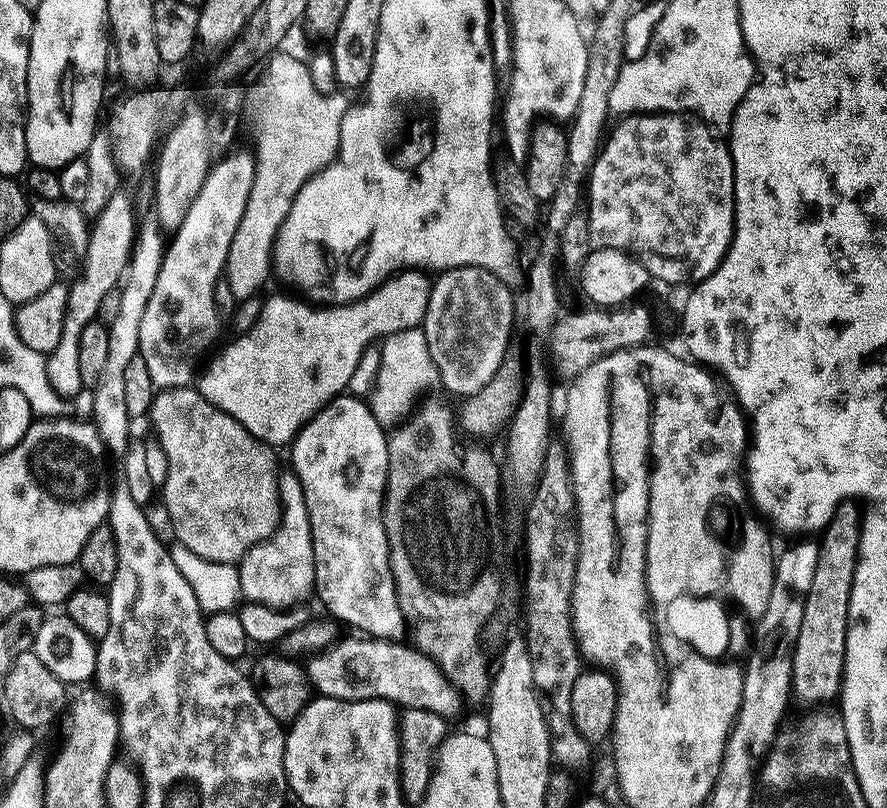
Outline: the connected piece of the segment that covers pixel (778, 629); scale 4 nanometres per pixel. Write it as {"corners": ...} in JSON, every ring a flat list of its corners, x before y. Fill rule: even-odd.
{"corners":[[796,544,784,551,776,560,776,572,774,586,771,587,770,599,766,604,766,610,758,617,754,628,754,647,745,661,743,667,743,692,737,719,729,732,727,746,724,748,724,761,728,764,728,780,732,780,732,768,736,772,744,772,744,764,754,764,754,758,761,756,775,743,779,724,788,704,792,698,792,654,797,642,797,636,802,626,802,610,804,599,808,596,810,585,814,580,814,567,817,566,817,550,819,545]]}

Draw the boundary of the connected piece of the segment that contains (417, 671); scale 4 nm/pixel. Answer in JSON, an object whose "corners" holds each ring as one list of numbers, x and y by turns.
{"corners":[[375,638,339,639,327,650,313,655,306,664,311,687,321,696,335,700,386,700,393,706,425,708,445,718,460,712,460,689,434,661,407,643]]}

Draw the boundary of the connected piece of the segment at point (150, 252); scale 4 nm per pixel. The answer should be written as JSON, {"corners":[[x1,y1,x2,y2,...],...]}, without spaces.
{"corners":[[148,218,139,227,126,269,126,275,119,289,120,304,118,314,108,324,108,341,110,350,106,354,106,366,98,378,95,388,91,389,92,416,91,423,96,426,96,433,104,443,107,455,122,458,128,453,129,437,133,435,133,417,126,410,125,375,126,365,140,350,138,346,138,326,142,326,142,314,146,314,146,302,150,302,150,294,154,294,154,282,158,282,158,270,162,266,162,258,166,247,162,237,162,229,155,219]]}

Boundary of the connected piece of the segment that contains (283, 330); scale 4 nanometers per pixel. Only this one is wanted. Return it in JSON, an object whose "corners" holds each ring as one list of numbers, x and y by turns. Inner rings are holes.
{"corners":[[420,270,392,275,368,295,347,304,313,306,288,296,265,299,252,329,239,333,237,340,230,341,205,368,203,365,198,391,218,402,254,438,269,446,291,445,300,429,347,389,358,358,373,342,423,325,429,277]]}

